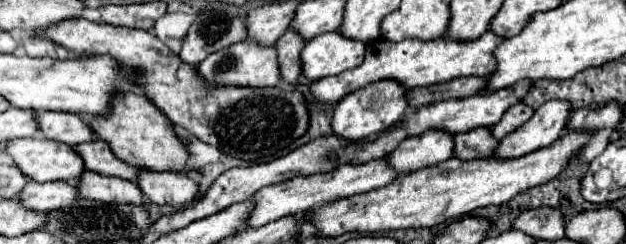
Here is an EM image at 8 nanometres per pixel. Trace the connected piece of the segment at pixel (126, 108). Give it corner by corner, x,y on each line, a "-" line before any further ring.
123,91
123,95
115,99
115,111
111,111
111,115
97,115
89,123
89,127
91,131
95,131
95,135
101,141
105,141
111,147
111,151
119,159
135,167
145,167
149,171
183,171
185,169
185,161
189,157
187,147
177,137
175,129
171,127
171,121
143,93

